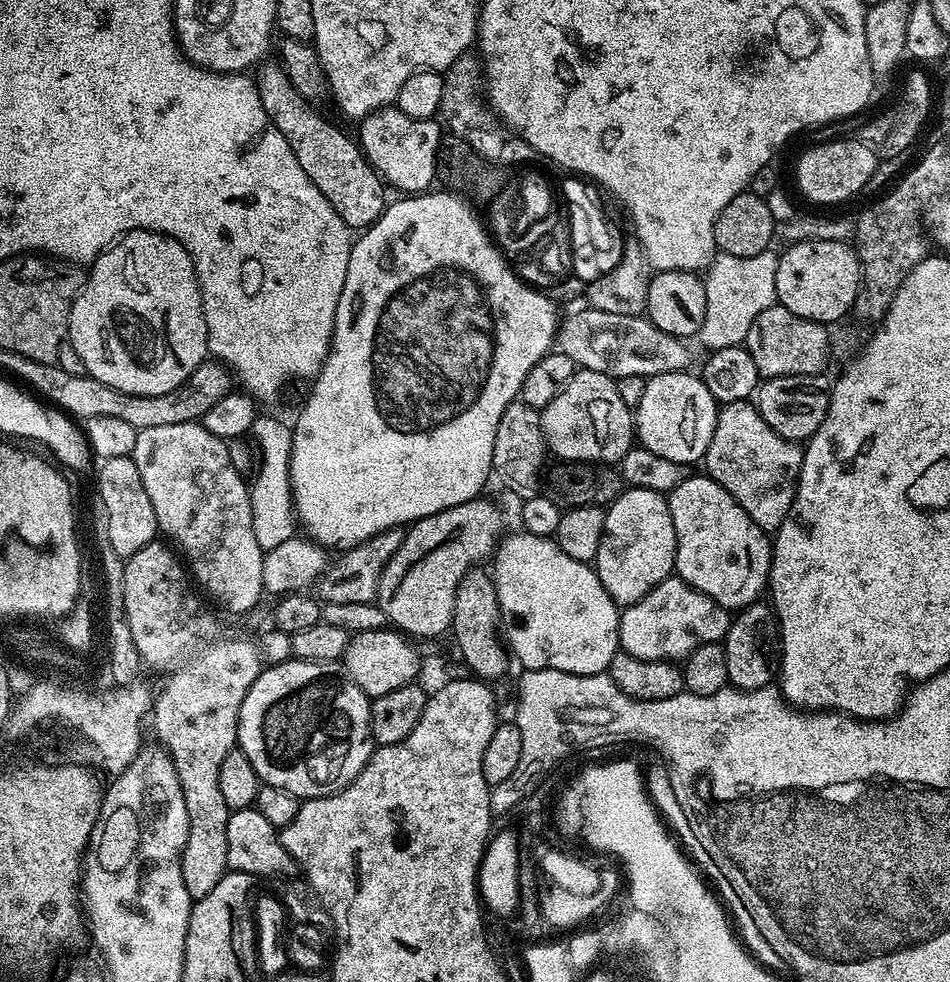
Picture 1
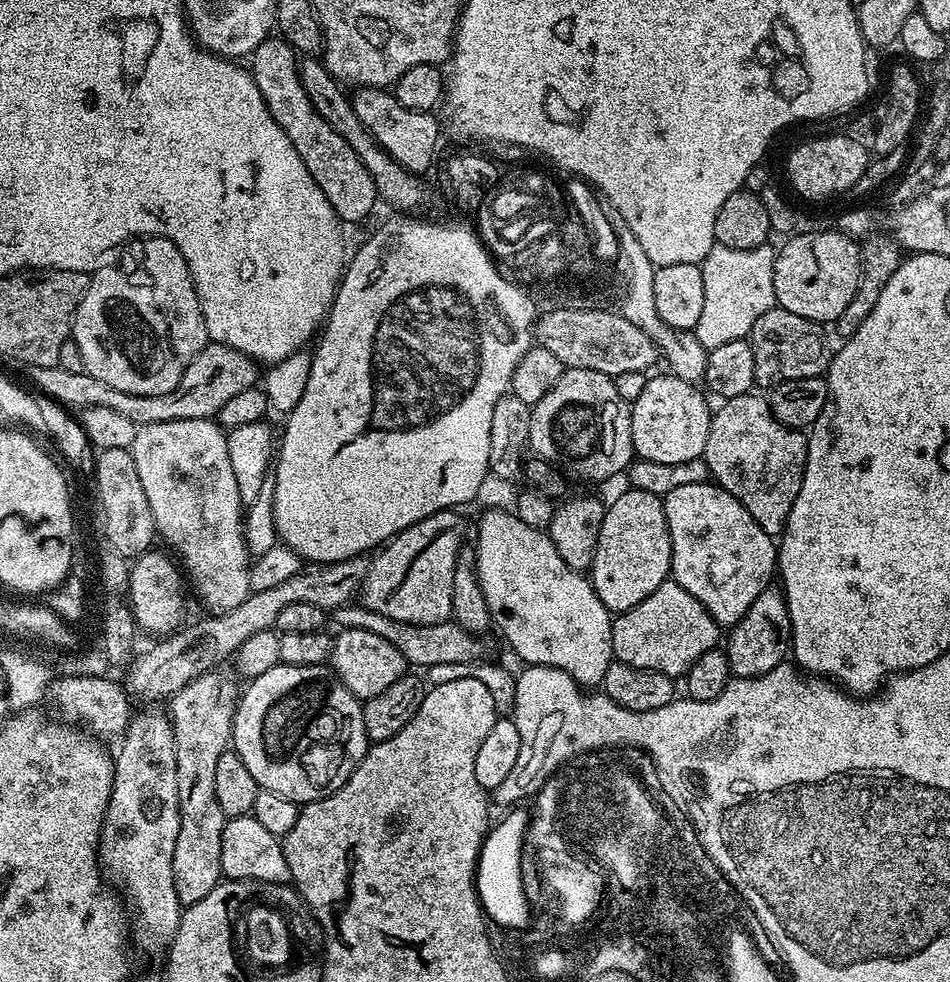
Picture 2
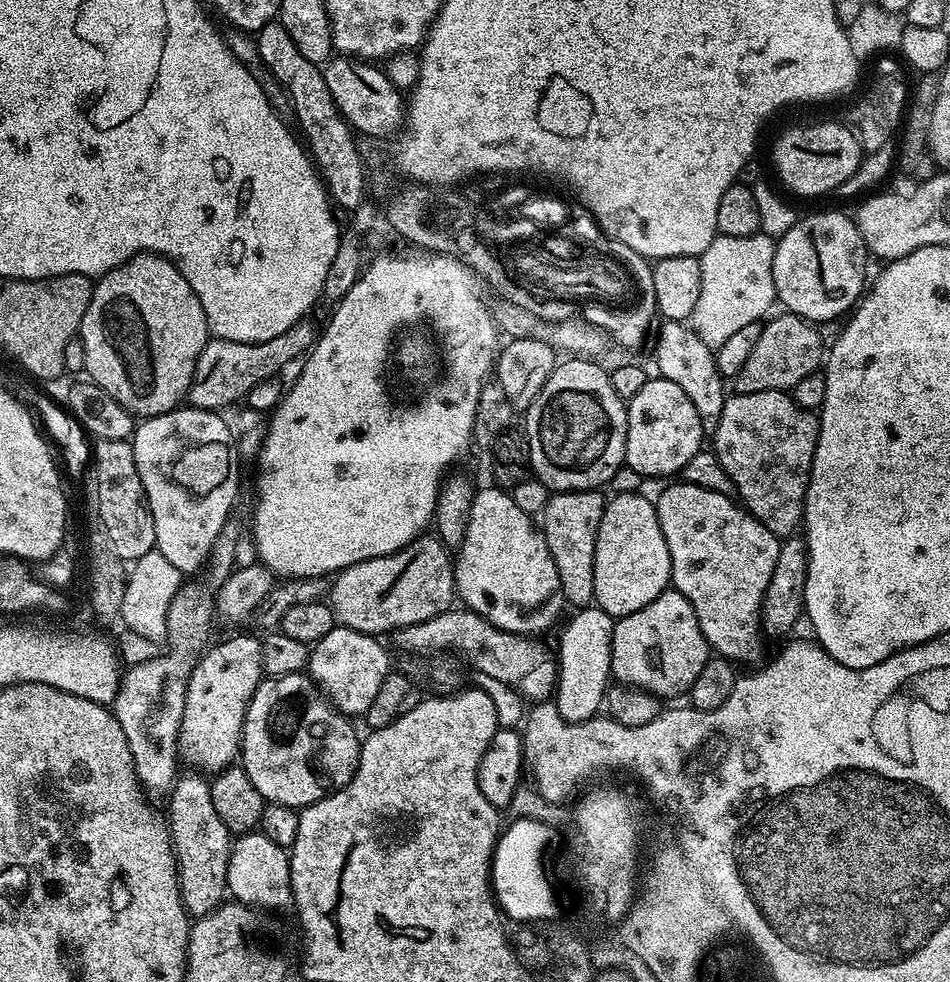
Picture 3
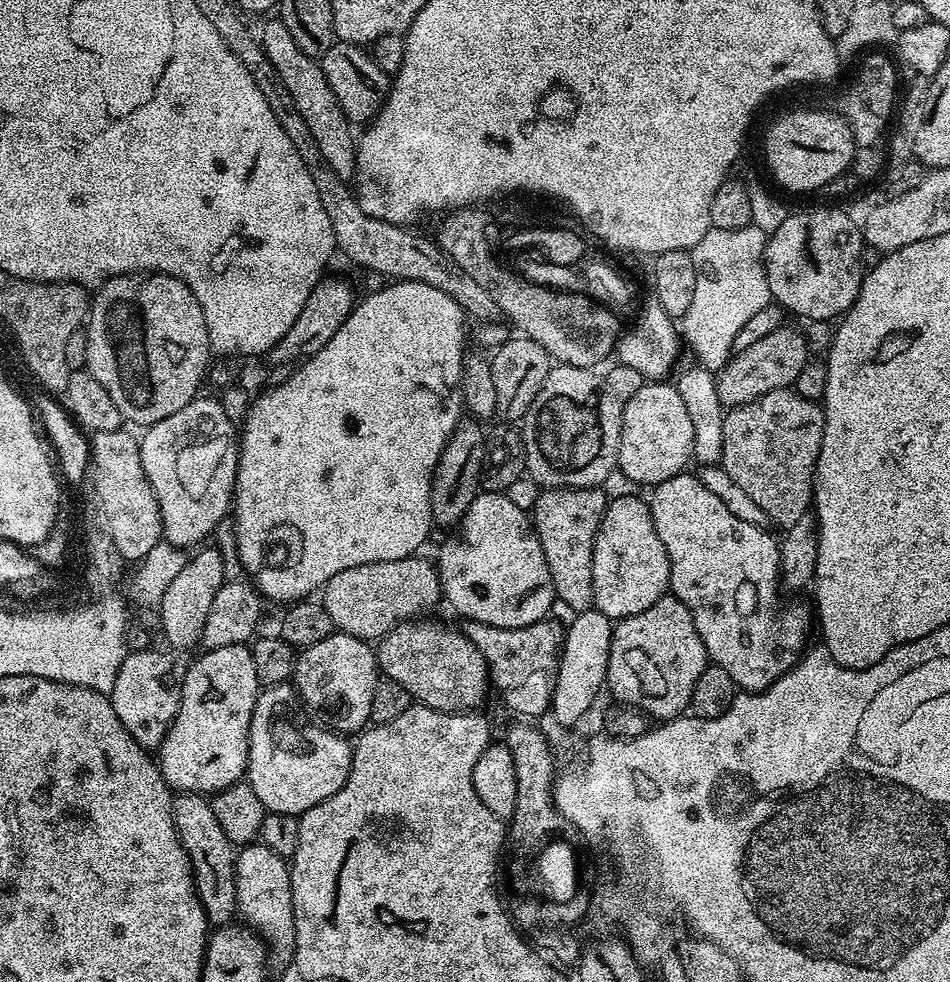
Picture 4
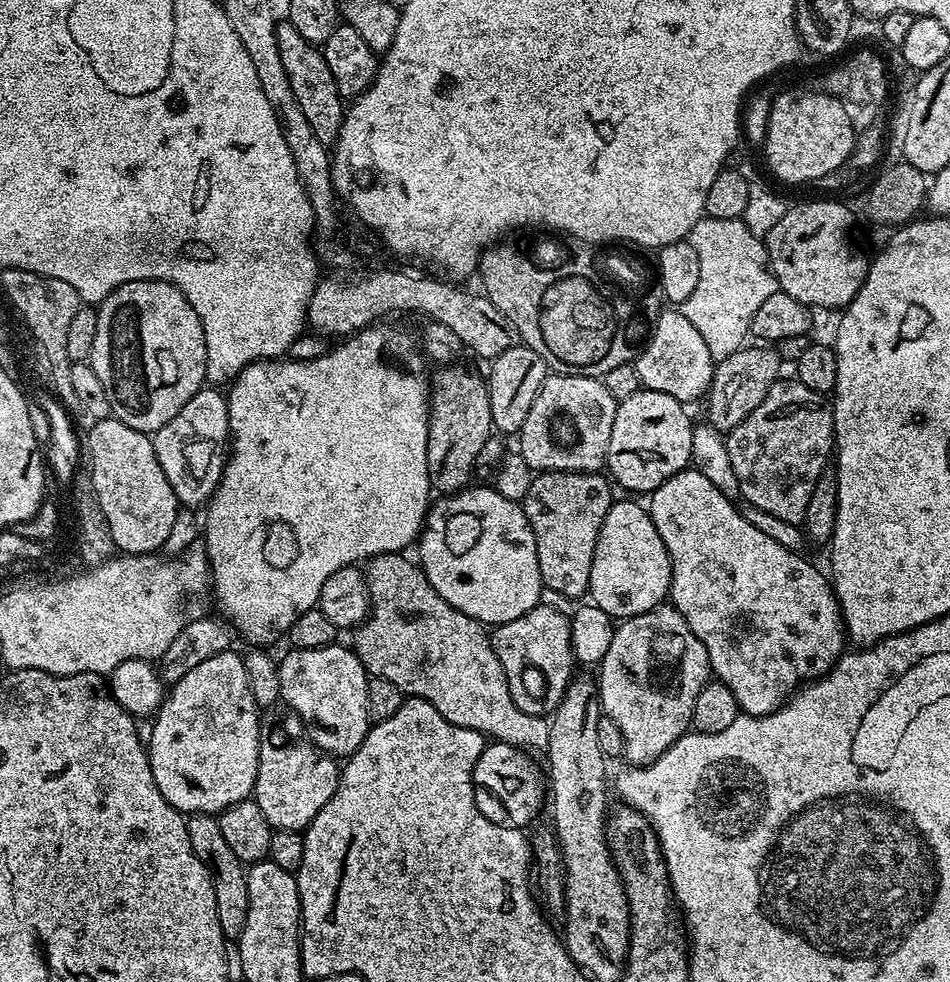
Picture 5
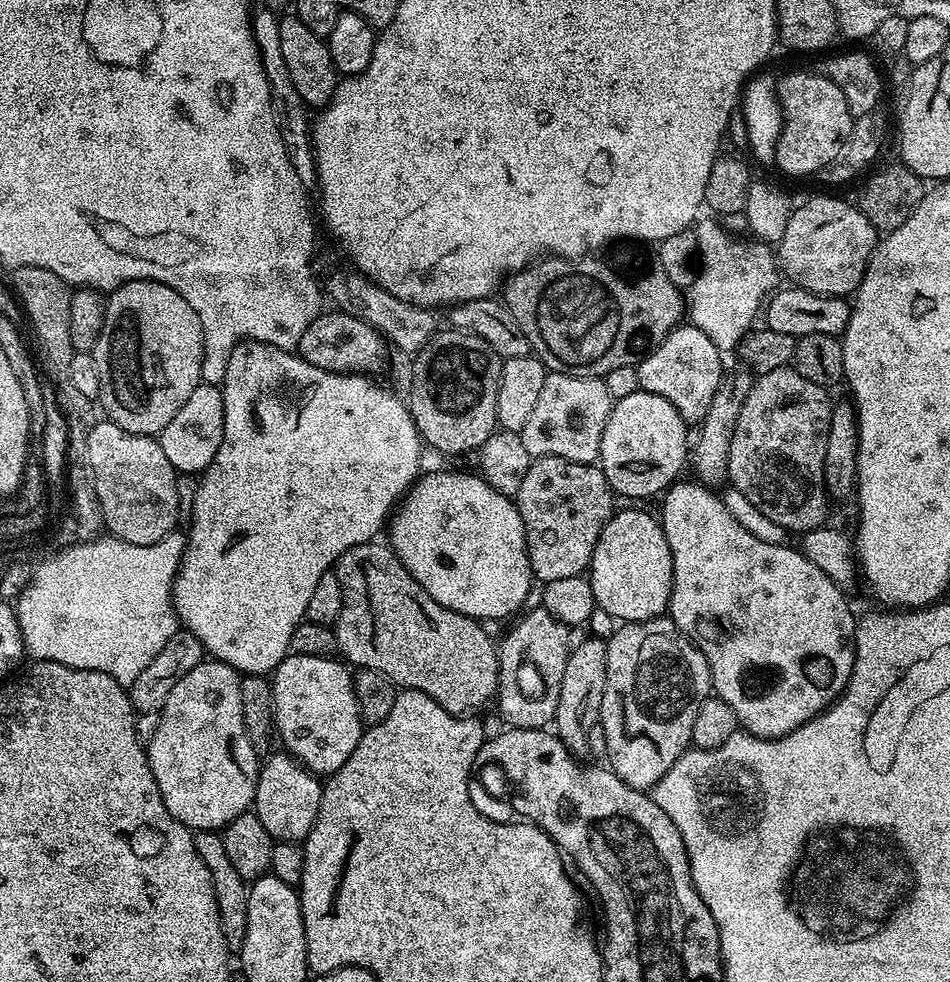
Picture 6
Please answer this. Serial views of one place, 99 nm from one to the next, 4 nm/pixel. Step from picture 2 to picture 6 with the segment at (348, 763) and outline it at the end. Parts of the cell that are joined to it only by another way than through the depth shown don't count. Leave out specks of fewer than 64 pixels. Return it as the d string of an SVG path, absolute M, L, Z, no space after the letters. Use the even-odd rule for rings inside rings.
M273 751L259 765L254 811L273 841L303 842L318 818L322 784L299 760L289 756L287 751L279 751Z

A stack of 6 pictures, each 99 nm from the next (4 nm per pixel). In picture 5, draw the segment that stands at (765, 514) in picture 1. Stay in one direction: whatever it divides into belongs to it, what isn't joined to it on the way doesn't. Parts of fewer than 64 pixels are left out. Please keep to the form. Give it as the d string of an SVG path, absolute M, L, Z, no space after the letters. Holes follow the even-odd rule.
M781 378L770 386L770 390L766 396L762 398L762 402L758 402L758 406L754 406L754 410L750 415L744 419L733 432L727 433L726 439L728 442L728 453L730 454L730 466L734 470L734 474L740 483L740 496L743 497L743 499L748 499L746 500L747 503L756 507L758 510L769 512L774 515L774 517L783 520L783 522L799 525L806 514L806 506L810 506L810 494L814 490L818 478L825 475L826 468L824 468L824 463L826 463L827 460L829 463L830 453L834 448L831 403L829 403L821 393L810 390L810 386L800 383L800 381L795 378L789 378L789 380L787 380L787 378Z

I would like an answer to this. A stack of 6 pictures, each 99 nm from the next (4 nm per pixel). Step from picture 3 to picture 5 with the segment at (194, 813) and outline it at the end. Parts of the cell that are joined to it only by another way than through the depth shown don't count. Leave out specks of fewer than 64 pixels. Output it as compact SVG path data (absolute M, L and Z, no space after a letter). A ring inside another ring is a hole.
M192 814L187 817L188 837L194 854L208 868L208 873L214 886L214 898L218 906L218 922L222 926L222 934L229 941L239 941L242 930L246 926L246 910L250 906L248 897L248 878L246 866L230 850L222 834L222 826L219 819L212 814Z

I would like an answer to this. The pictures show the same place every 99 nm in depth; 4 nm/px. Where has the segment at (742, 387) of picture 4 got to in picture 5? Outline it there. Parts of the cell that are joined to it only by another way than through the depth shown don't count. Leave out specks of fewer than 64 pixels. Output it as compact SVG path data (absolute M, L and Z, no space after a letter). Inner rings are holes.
M760 346L764 348L740 348L730 358L719 361L716 364L716 373L712 375L712 384L708 388L706 405L708 404L707 423L713 424L719 432L725 434L733 432L740 423L746 419L762 402L770 390L770 386L781 379L782 359L777 349L772 346Z

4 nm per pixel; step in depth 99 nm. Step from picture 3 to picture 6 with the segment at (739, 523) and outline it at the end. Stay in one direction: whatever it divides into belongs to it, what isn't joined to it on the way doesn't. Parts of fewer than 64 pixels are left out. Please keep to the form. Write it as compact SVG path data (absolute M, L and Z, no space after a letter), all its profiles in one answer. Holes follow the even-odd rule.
M699 482L680 483L673 483L663 493L664 505L661 506L660 512L658 511L660 526L666 534L666 542L670 546L672 555L672 599L669 600L667 607L670 619L678 626L680 633L688 637L706 658L712 675L712 692L720 696L722 702L730 706L730 710L734 710L737 725L750 736L761 736L764 740L777 740L779 736L785 736L794 729L801 728L807 720L813 720L818 713L839 700L854 670L858 620L852 617L852 608L844 597L845 589L836 585L810 558L804 556L799 547L771 544L762 542L762 538L754 538L754 534L750 534L742 526L738 526L738 522L734 522L730 510L726 510L723 499L719 495L715 496L712 493L715 491L711 487Z

